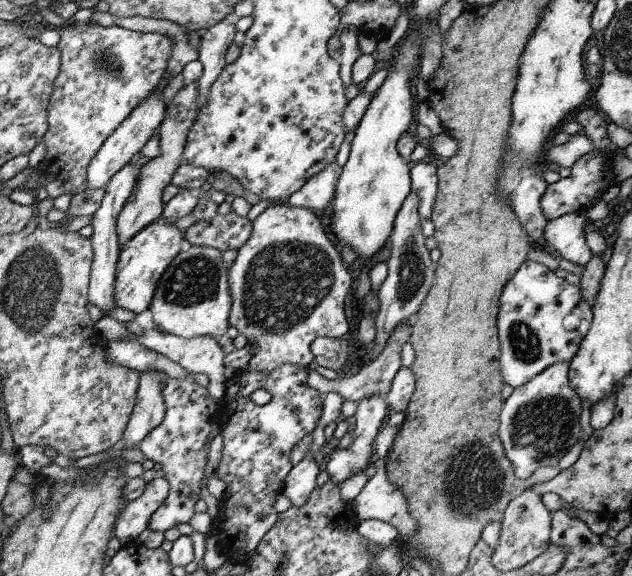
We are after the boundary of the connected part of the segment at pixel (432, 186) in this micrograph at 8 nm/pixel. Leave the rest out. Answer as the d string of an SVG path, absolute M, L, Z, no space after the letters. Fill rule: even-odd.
M424 161L411 165L411 190L419 194L419 213L421 218L431 218L439 183L436 165Z

